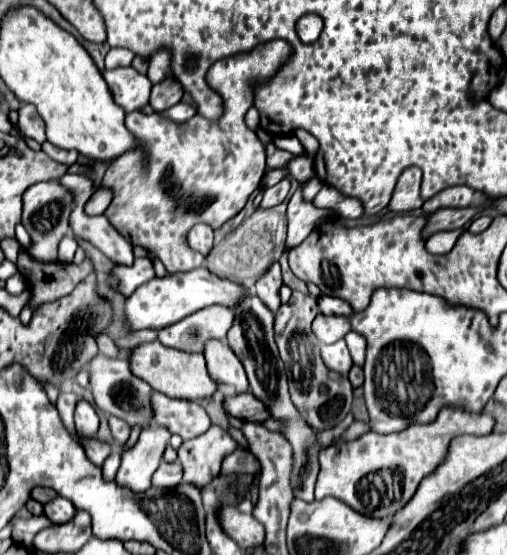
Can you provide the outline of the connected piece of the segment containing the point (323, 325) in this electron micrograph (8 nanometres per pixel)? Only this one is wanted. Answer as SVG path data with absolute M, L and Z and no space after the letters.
M318 313L312 323L312 331L322 343L336 343L350 331L350 321L346 317L326 317Z

